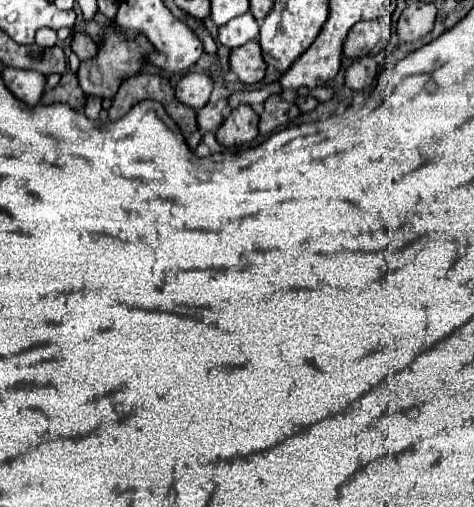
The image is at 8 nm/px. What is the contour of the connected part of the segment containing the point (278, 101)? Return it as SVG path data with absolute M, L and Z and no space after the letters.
M271 95L265 101L265 111L259 121L259 135L271 135L281 127L287 127L295 117L299 117L299 109L293 103L281 99L281 95Z

